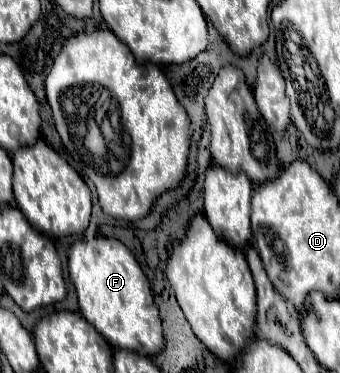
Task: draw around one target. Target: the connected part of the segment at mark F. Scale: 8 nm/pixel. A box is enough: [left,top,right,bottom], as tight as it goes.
[68,237,162,357]

